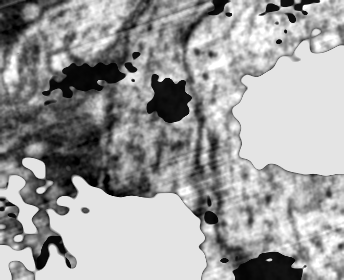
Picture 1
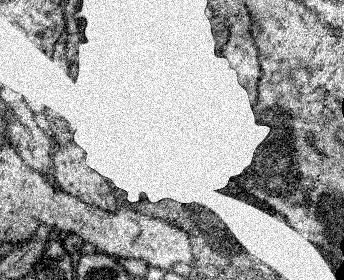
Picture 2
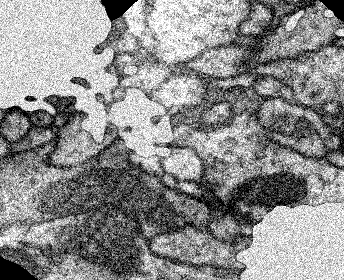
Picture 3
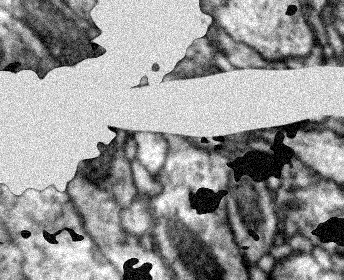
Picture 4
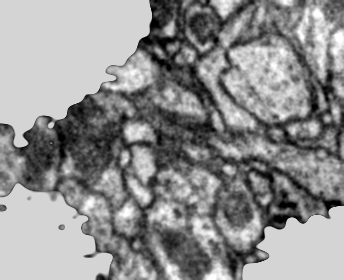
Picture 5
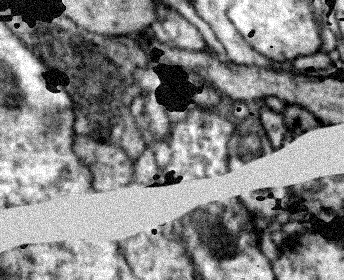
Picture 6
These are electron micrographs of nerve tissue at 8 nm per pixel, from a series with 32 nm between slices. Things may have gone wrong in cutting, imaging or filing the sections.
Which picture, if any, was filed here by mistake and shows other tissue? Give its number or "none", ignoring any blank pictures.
1

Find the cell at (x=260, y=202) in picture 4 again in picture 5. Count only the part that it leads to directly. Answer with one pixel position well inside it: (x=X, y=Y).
(x=239, y=218)

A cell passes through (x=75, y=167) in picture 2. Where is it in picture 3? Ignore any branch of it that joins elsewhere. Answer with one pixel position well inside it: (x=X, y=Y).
(x=180, y=91)

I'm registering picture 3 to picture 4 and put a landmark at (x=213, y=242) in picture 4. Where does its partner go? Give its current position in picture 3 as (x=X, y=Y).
(x=277, y=167)

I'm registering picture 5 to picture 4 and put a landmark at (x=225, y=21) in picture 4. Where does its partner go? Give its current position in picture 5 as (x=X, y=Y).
(x=225, y=81)

